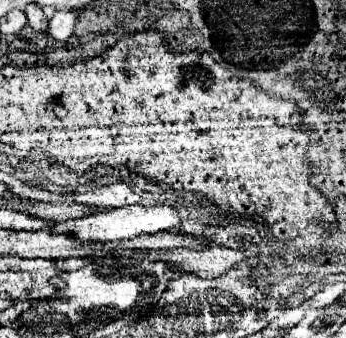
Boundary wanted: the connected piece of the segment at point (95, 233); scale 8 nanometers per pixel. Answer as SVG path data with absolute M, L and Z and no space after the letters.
M127 205L127 207L117 207L117 209L105 209L97 215L75 219L75 221L65 221L59 223L53 233L63 233L63 235L73 235L79 241L115 241L115 239L133 239L143 233L157 233L157 231L177 231L181 227L179 213L169 207L169 205L159 205L159 207L143 207L143 205Z

